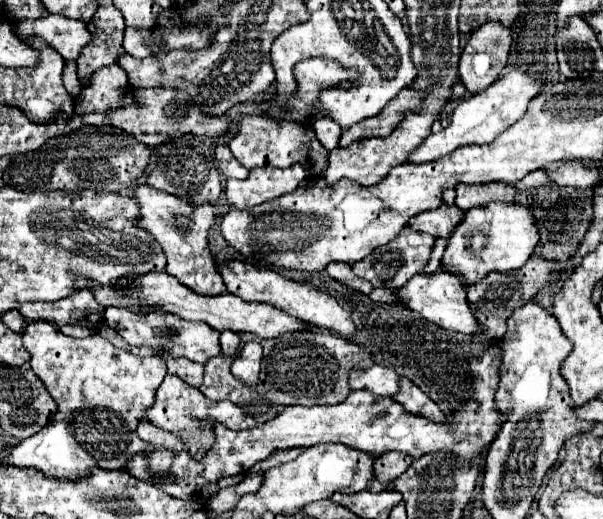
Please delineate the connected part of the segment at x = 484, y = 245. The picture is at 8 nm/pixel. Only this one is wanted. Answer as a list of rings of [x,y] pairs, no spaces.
[[[493,202],[483,208],[471,208],[463,222],[455,228],[441,258],[441,266],[451,270],[461,284],[467,288],[489,272],[511,272],[523,268],[523,264],[531,258],[533,248],[539,242],[539,232],[535,228],[535,220],[529,208],[519,204],[503,204]]]

